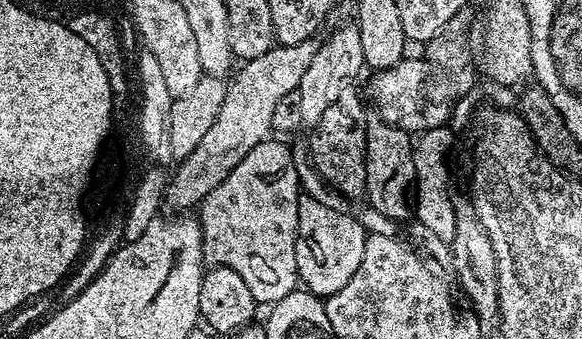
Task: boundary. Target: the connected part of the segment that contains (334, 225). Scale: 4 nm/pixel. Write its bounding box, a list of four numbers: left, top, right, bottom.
[296,195,368,298]

